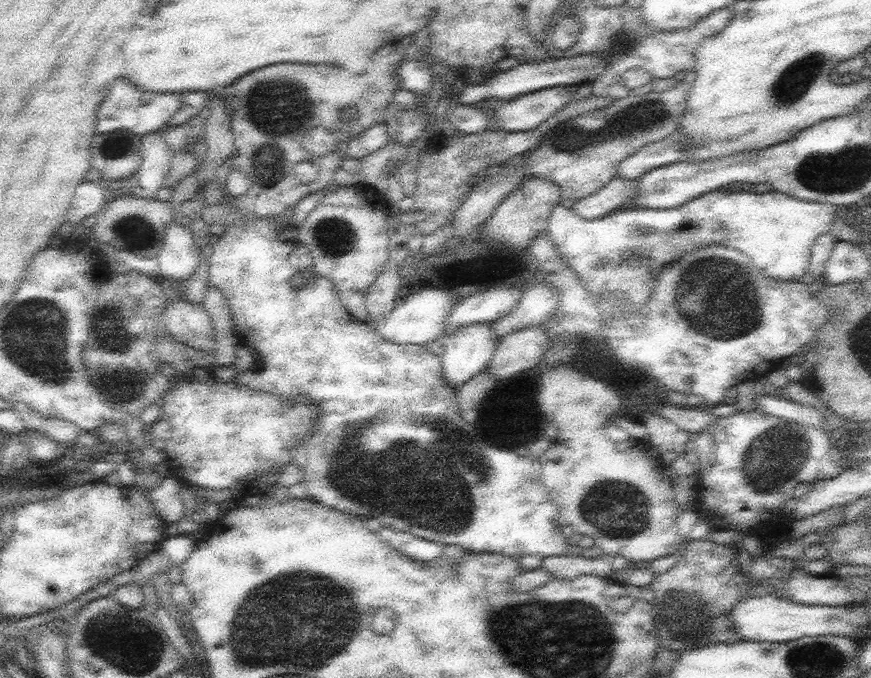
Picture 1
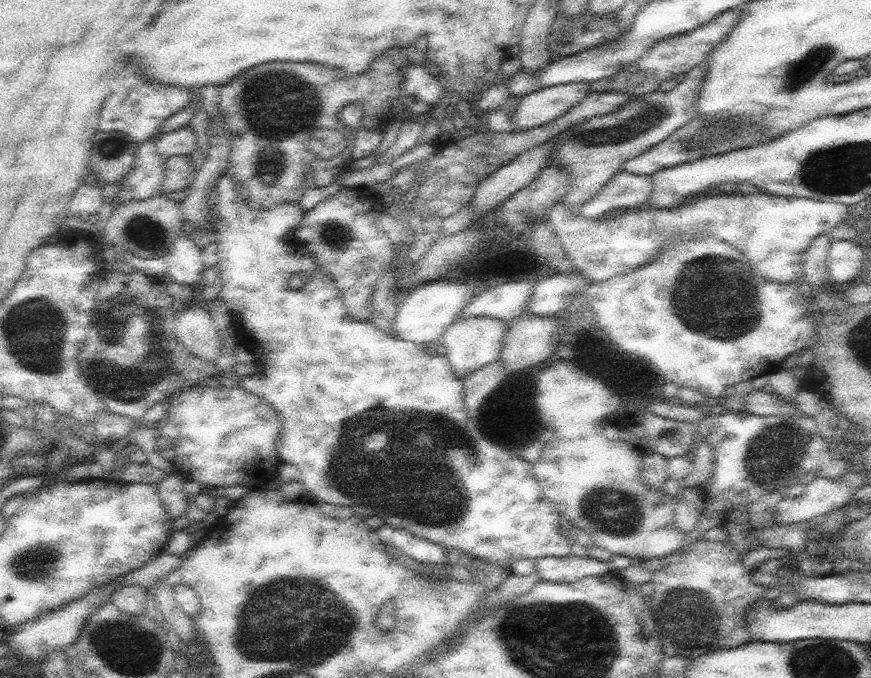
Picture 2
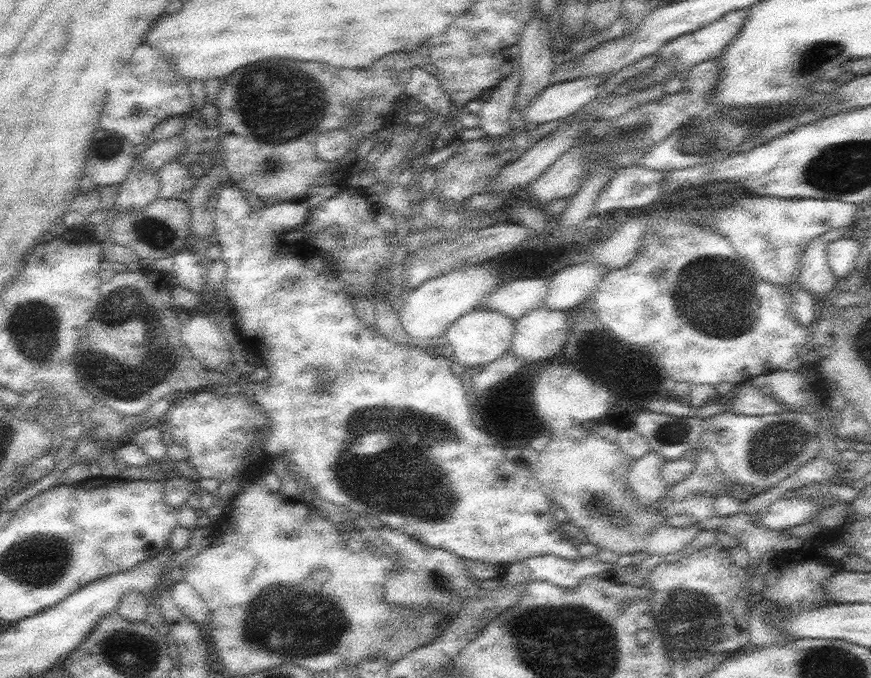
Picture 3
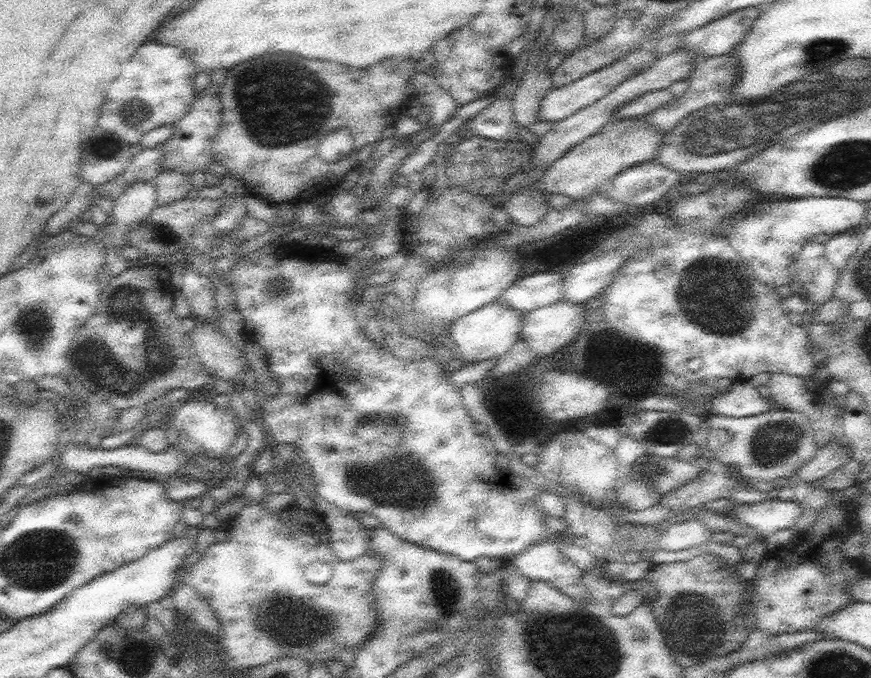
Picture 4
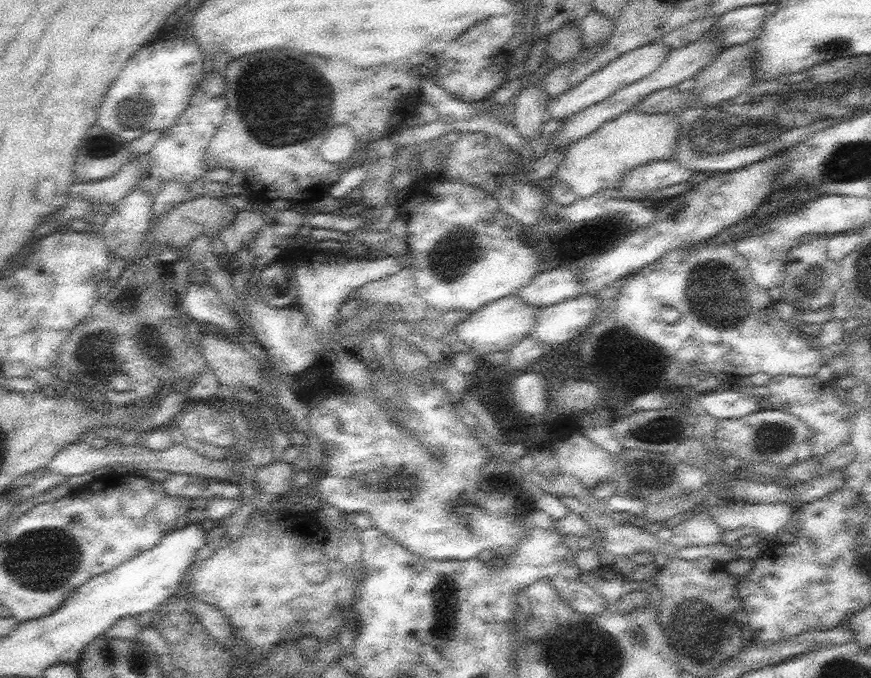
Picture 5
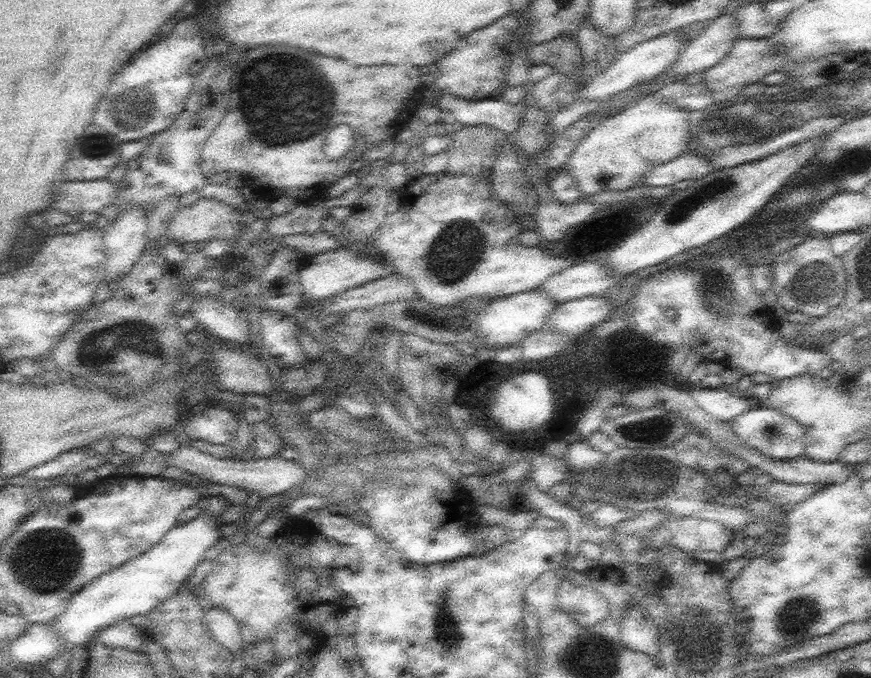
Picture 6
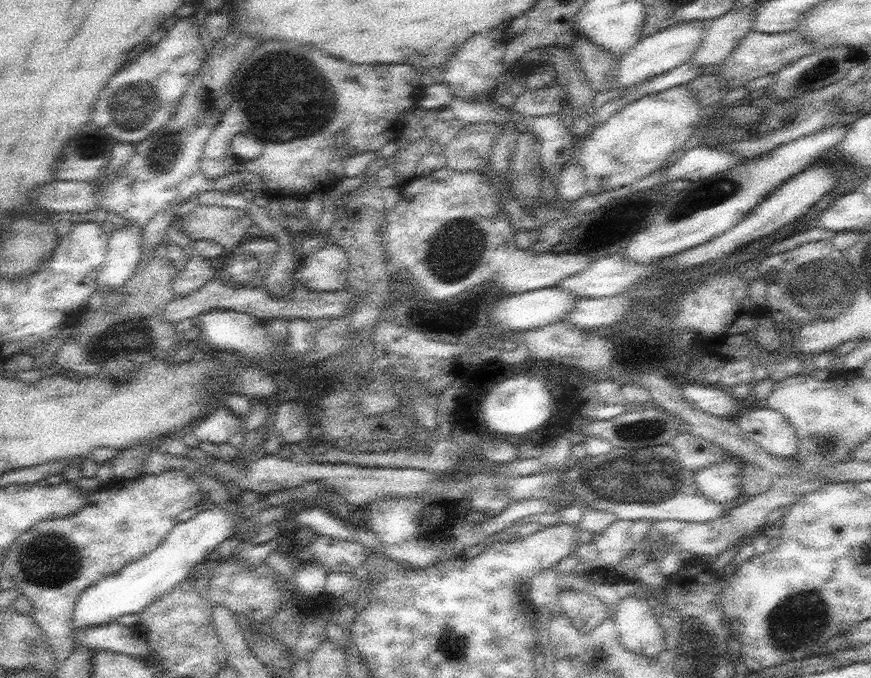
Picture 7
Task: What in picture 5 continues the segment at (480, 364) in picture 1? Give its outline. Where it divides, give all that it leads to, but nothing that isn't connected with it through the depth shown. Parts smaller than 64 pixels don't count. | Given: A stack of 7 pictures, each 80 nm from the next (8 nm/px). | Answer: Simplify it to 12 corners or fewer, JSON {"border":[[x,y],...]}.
{"border":[[504,297],[457,326],[471,353],[509,352],[536,326],[539,306]]}

